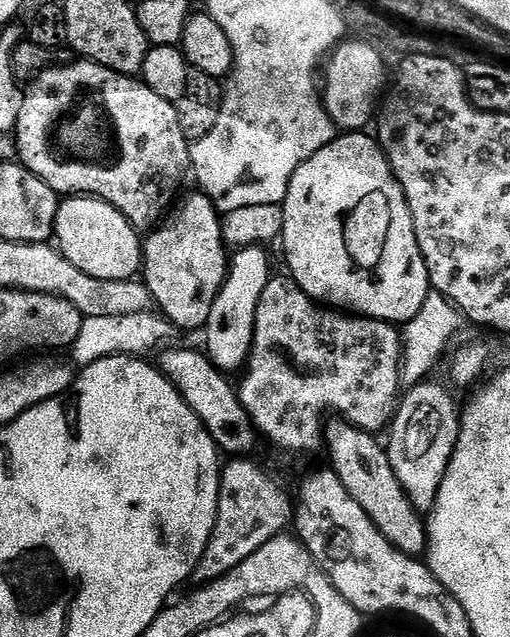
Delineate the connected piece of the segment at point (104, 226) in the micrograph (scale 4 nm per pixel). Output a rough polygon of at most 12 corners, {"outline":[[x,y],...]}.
{"outline":[[69,196],[55,242],[95,280],[137,278],[143,238],[110,202]]}

